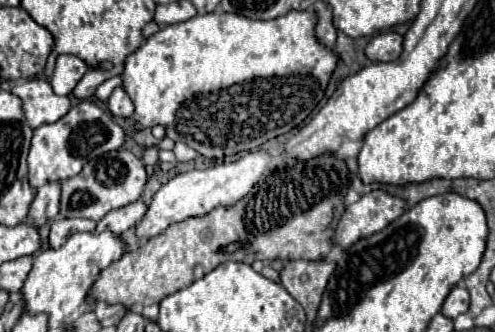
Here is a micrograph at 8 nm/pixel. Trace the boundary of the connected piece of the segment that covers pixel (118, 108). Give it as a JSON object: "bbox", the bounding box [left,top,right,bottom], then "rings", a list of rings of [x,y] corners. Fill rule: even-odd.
{"bbox":[107,86,133,118],"rings":[[[121,86],[113,90],[107,104],[109,104],[109,110],[111,110],[113,116],[125,116],[125,118],[133,116],[133,102],[131,102],[131,98],[127,96],[127,92]]]}

